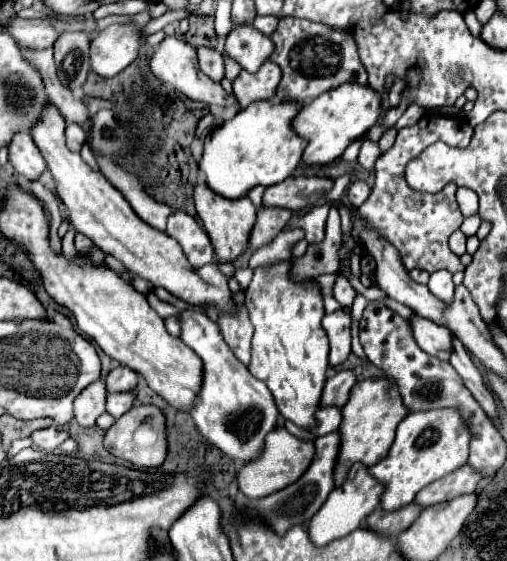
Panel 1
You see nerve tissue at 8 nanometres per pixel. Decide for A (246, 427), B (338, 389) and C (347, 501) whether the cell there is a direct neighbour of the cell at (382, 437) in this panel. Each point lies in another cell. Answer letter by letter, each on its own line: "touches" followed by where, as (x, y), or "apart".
A: apart
B: touches (348, 395)
C: touches (348, 469)

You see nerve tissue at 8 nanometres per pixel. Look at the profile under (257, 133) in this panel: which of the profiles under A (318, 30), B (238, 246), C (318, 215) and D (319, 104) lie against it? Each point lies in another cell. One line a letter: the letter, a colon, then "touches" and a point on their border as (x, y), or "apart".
A: touches (287, 100)
B: touches (221, 195)
C: apart
D: touches (297, 133)

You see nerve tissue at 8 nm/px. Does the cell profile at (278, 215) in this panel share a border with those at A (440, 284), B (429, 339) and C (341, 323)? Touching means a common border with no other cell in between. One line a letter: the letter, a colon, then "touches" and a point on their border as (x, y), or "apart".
A: apart
B: apart
C: apart

